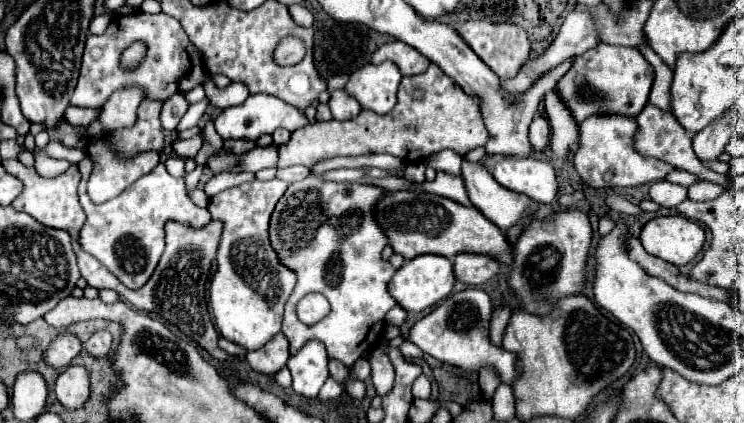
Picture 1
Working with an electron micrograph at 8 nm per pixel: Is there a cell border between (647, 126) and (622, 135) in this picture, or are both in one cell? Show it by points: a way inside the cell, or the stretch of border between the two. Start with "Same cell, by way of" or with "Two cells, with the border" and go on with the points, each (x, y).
Two cells, with the border (636, 119), (638, 127), (633, 137), (634, 148), (642, 156), (647, 156), (651, 159), (658, 158), (658, 160), (671, 164), (675, 169)

